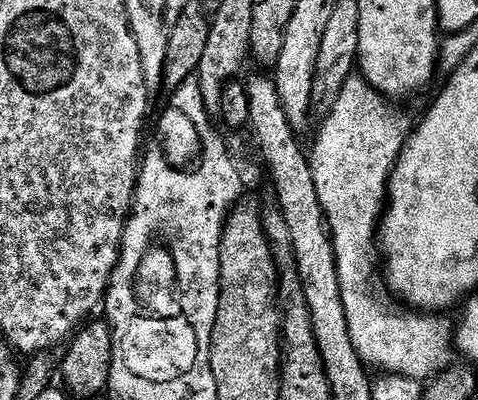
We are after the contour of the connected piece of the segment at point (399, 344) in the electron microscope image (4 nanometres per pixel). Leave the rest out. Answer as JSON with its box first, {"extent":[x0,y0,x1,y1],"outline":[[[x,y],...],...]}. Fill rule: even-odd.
{"extent":[308,74,456,381],"outline":[[[361,74],[351,75],[348,81],[344,81],[344,89],[340,89],[336,105],[332,105],[332,109],[321,120],[322,128],[314,143],[314,152],[311,150],[308,158],[312,181],[316,181],[316,194],[320,197],[326,224],[330,226],[330,239],[334,242],[336,273],[340,277],[340,293],[344,301],[344,313],[348,317],[348,333],[352,333],[352,345],[356,353],[371,368],[383,367],[381,370],[386,373],[426,381],[451,365],[450,347],[452,351],[456,343],[455,324],[450,324],[445,319],[447,316],[442,313],[426,314],[407,309],[395,302],[381,286],[378,288],[374,284],[374,270],[380,267],[380,248],[376,236],[384,214],[384,204],[388,199],[390,175],[412,131],[409,117],[397,111],[390,103],[393,102],[377,91],[367,79],[363,79]]]}

